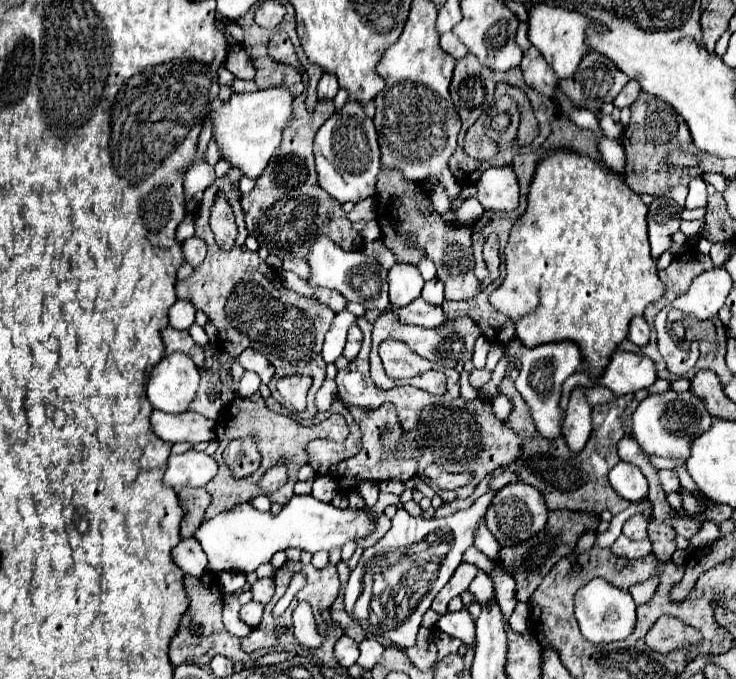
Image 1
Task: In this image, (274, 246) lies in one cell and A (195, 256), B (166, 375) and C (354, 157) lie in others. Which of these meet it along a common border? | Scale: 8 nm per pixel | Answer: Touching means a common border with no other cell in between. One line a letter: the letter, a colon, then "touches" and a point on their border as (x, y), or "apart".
A: apart
B: apart
C: touches (314, 162)

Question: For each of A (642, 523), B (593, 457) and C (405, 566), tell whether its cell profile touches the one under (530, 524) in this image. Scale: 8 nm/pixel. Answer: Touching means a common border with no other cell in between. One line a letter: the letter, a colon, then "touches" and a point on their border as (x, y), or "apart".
A: apart
B: touches (536, 490)
C: touches (489, 505)

